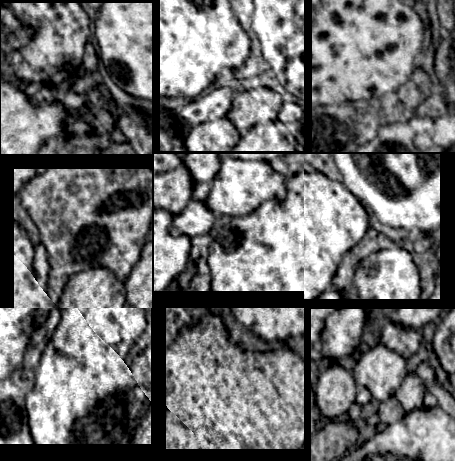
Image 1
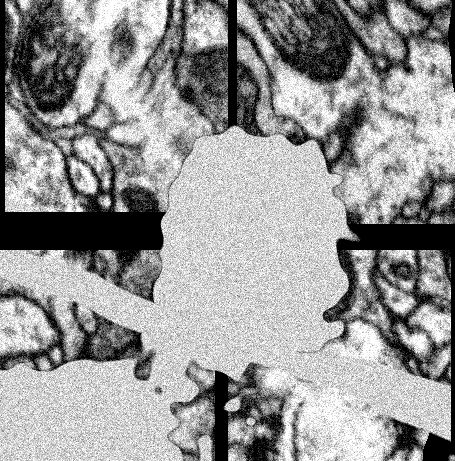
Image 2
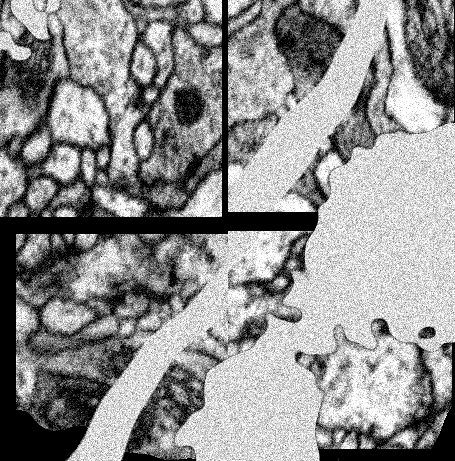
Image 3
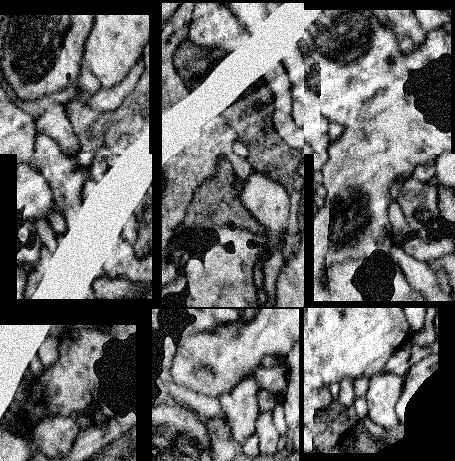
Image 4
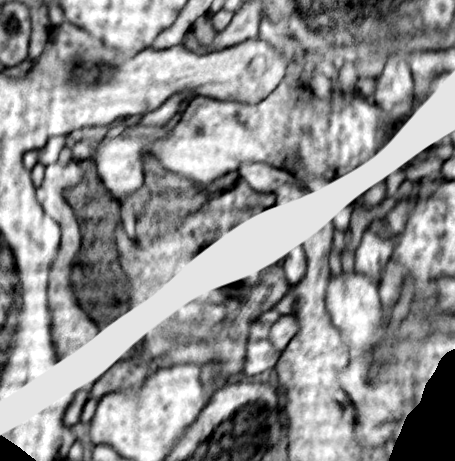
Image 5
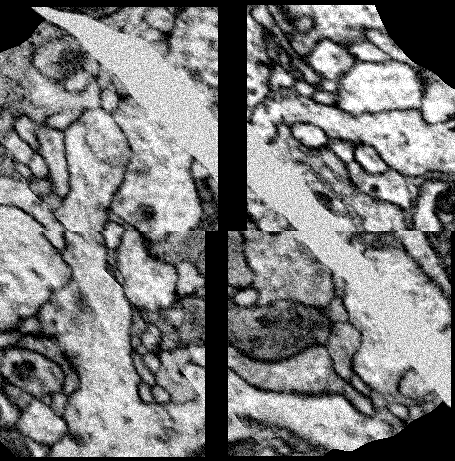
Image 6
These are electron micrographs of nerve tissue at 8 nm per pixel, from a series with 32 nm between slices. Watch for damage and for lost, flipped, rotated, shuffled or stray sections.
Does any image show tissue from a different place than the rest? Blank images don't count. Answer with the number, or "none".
1

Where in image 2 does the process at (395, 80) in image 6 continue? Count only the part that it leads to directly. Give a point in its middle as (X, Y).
(15, 326)

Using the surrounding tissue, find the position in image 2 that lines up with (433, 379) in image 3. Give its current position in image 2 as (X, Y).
(415, 351)

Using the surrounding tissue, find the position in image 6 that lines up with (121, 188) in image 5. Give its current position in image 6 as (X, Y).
(172, 291)

